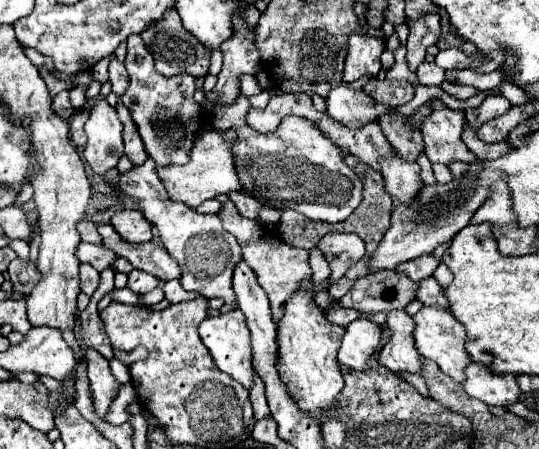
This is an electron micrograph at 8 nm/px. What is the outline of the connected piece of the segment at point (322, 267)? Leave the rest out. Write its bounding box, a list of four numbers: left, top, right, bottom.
[310,249,330,283]

